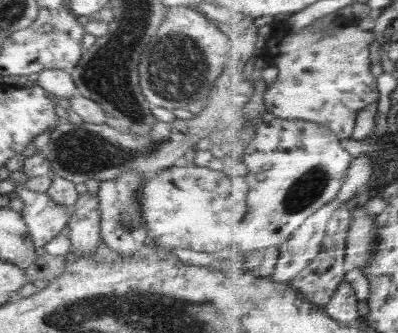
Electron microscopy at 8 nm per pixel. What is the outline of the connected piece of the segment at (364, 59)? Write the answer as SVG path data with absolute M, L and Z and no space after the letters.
M284 18L275 19L274 26L274 34L264 44L265 59L271 61L270 65L275 65L275 72L270 73L269 87L265 91L264 100L270 117L313 121L327 125L339 134L340 138L351 139L359 113L365 107L379 102L381 97L377 79L371 71L371 43L375 41L375 33L372 30L361 29L360 25L329 32L327 28L317 28L313 24L295 33Z

